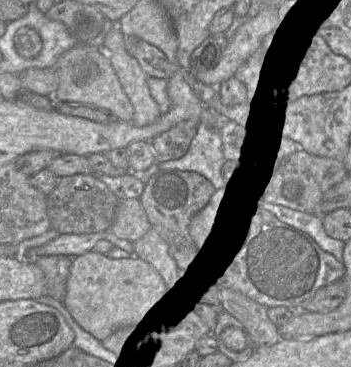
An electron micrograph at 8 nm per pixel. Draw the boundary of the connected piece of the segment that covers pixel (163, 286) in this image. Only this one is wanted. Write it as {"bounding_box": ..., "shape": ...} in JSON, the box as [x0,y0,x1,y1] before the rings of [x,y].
{"bounding_box":[64,250,169,341],"shape":[[[92,250],[72,259],[64,303],[79,325],[100,341],[124,325],[154,315],[169,298],[167,282],[151,264],[135,254],[128,258],[110,258],[106,254]]]}

